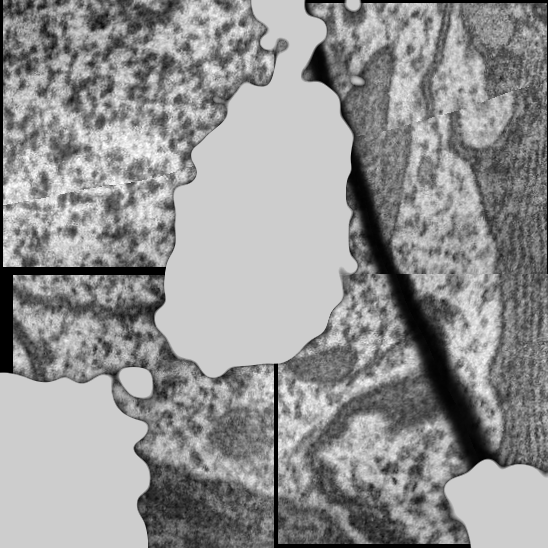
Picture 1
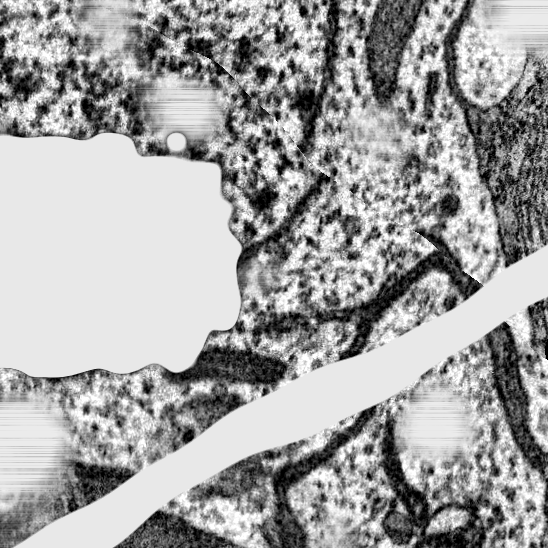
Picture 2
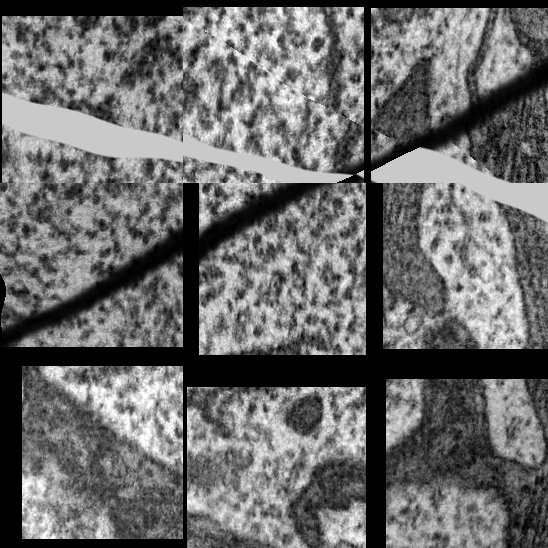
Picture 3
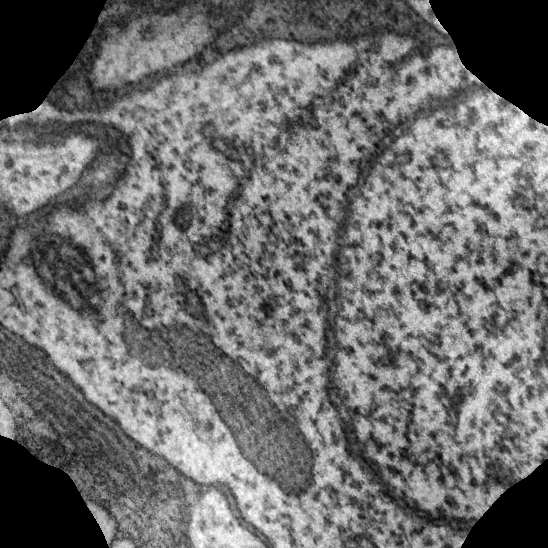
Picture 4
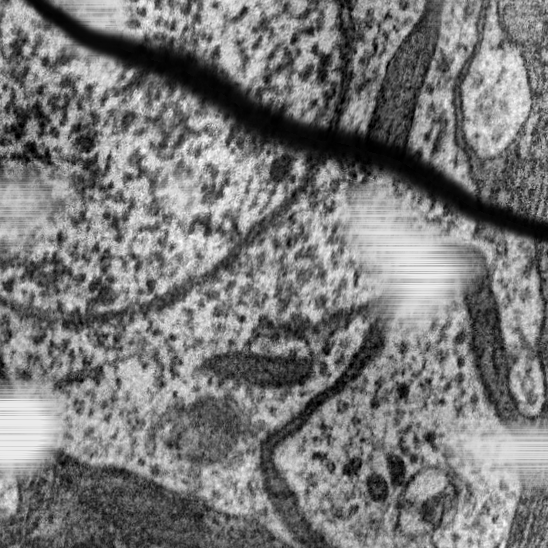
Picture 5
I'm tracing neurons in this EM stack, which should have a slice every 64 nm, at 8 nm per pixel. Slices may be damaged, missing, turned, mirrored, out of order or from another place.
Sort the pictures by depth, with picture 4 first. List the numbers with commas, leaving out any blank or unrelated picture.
4, 3, 1, 5, 2

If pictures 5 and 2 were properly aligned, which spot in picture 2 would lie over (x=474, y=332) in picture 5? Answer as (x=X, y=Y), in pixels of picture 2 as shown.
(x=487, y=374)

